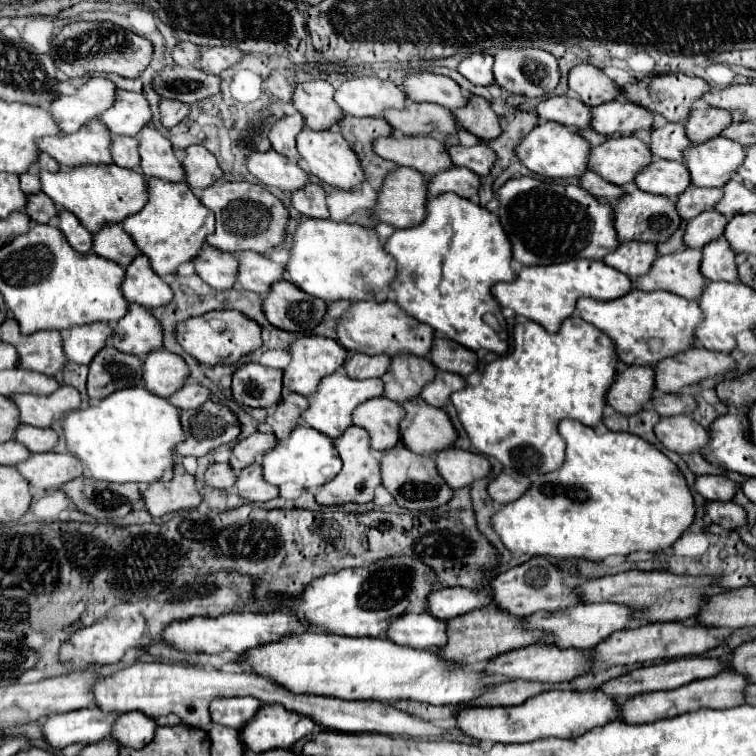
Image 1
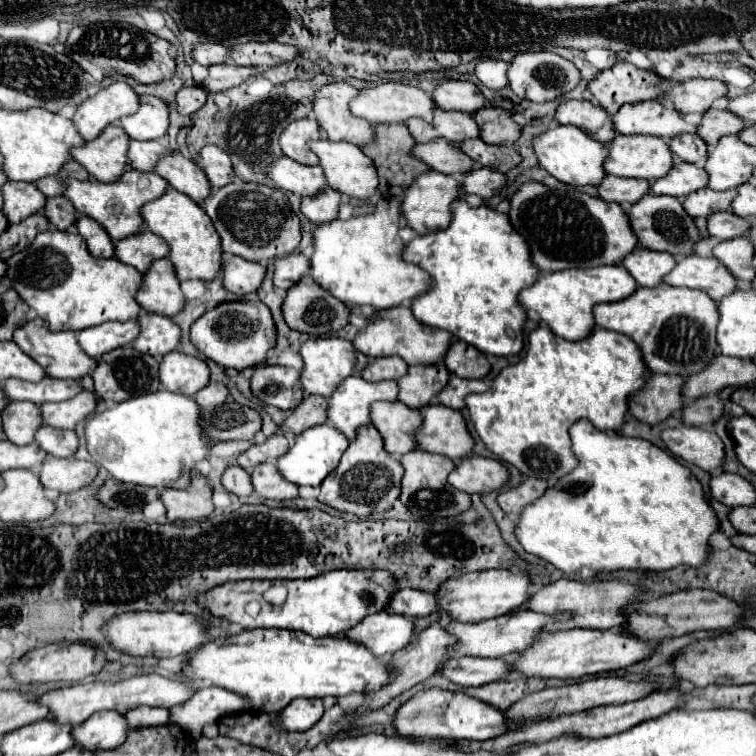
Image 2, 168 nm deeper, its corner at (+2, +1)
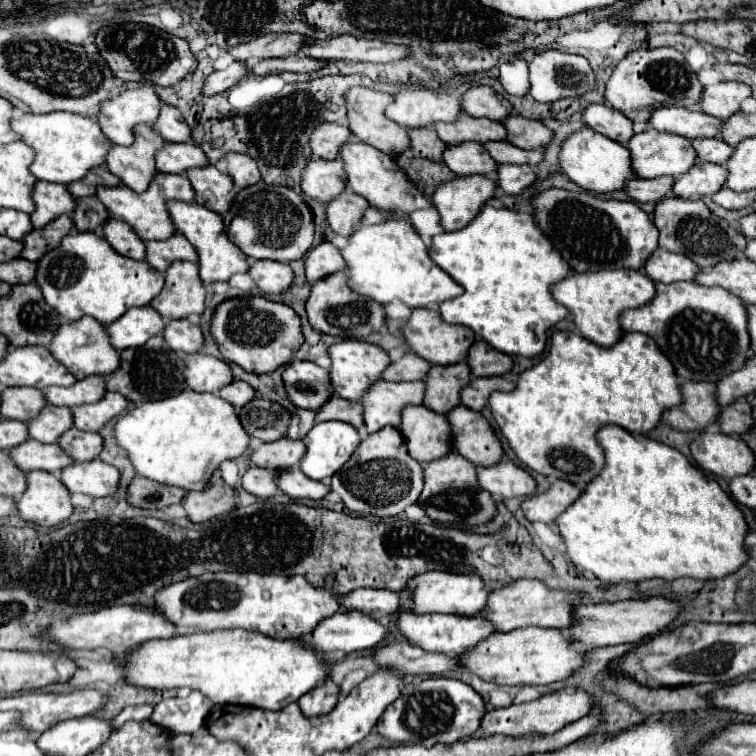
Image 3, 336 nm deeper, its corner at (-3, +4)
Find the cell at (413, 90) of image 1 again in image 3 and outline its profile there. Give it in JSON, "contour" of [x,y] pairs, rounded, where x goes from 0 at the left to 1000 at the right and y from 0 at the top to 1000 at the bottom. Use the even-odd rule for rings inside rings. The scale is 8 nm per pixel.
{"contour":[[[643,112],[622,115],[608,128],[608,136],[611,144],[624,155],[646,155],[661,160],[677,149],[677,139],[661,123],[656,123],[651,115]]]}

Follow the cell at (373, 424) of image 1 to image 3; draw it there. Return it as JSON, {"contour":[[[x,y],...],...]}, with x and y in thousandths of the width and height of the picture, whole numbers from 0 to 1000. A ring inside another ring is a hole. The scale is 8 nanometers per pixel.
{"contour":[[[537,536],[526,567],[534,575],[540,599],[556,612],[582,607],[595,597],[595,562],[590,552],[561,536]]]}

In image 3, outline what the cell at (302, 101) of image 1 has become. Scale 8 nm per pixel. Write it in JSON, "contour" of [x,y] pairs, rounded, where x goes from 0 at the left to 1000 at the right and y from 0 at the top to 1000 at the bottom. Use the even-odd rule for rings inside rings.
{"contour":[[[466,115],[455,123],[455,134],[458,134],[460,171],[479,189],[487,189],[487,192],[497,194],[500,200],[505,200],[516,208],[526,208],[540,194],[540,171],[524,165],[521,160],[511,157],[511,152],[508,152],[511,139],[519,136],[519,128],[513,123],[500,123],[500,120],[484,118],[484,115]]]}

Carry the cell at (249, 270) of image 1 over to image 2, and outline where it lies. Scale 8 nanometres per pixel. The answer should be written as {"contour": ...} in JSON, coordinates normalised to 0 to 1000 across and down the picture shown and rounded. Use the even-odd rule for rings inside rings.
{"contour":[[[382,336],[377,341],[364,344],[364,357],[361,357],[361,376],[372,384],[382,384],[390,378],[406,360],[409,360],[409,341],[401,336]]]}

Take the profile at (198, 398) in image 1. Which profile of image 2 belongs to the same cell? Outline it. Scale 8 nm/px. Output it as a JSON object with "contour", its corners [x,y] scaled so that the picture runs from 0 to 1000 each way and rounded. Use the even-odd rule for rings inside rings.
{"contour":[[[279,505],[274,513],[269,513],[266,519],[261,519],[255,526],[261,529],[261,534],[266,534],[266,540],[279,542],[284,537],[292,537],[303,524],[303,516],[298,508],[290,505]]]}

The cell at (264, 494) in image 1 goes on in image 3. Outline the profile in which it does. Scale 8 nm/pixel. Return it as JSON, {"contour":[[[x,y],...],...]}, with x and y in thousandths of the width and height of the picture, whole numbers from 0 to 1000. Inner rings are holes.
{"contour":[[[394,618],[365,626],[365,642],[386,660],[426,660],[437,649],[437,644],[431,644],[429,639],[407,634]]]}

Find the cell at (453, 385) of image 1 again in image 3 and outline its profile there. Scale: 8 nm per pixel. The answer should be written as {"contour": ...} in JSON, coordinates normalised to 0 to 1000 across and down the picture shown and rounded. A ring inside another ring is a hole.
{"contour":[[[622,499],[622,507],[608,517],[608,530],[624,544],[635,544],[651,517],[672,515],[680,515],[680,507],[669,504],[667,499]]]}

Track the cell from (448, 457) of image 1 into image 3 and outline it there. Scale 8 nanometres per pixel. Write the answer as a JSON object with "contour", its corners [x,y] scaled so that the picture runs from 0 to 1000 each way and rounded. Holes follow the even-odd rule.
{"contour":[[[661,610],[630,623],[632,642],[643,647],[656,663],[672,657],[698,657],[709,649],[709,636],[677,610]]]}

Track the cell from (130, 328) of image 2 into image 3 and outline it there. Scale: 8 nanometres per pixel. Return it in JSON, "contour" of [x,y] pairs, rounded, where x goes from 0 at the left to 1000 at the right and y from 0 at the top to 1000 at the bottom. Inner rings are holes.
{"contour":[[[193,403],[169,409],[159,422],[138,430],[138,435],[146,446],[146,456],[161,464],[169,459],[188,459],[198,446],[214,440],[217,430],[217,422]]]}

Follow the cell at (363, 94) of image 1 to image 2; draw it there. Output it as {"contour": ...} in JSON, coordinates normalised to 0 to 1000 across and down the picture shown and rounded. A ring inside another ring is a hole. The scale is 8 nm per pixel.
{"contour":[[[509,108],[485,119],[478,119],[475,127],[464,135],[464,148],[467,153],[483,156],[488,159],[488,164],[499,167],[499,164],[517,164],[517,161],[538,161],[541,156],[560,156],[560,159],[573,159],[573,148],[575,148],[578,138],[573,135],[573,130],[560,122],[557,116],[533,111],[533,108]]]}

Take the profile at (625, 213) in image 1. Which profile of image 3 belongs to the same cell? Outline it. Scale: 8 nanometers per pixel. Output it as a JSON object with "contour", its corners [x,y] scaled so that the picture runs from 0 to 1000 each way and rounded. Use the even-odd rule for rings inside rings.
{"contour":[[[878,261],[868,269],[862,292],[873,306],[873,327],[889,335],[913,340],[926,356],[944,353],[952,345],[966,345],[981,335],[987,316],[976,303],[960,292],[944,287],[926,263],[902,263],[902,261]]]}

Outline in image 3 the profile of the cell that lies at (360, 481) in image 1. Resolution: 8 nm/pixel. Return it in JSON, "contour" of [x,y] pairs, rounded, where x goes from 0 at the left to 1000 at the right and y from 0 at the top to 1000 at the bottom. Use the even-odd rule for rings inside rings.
{"contour":[[[508,565],[487,575],[458,615],[439,631],[439,649],[452,657],[463,676],[500,684],[521,684],[550,665],[558,642],[558,618],[540,602],[534,581],[524,565]]]}

